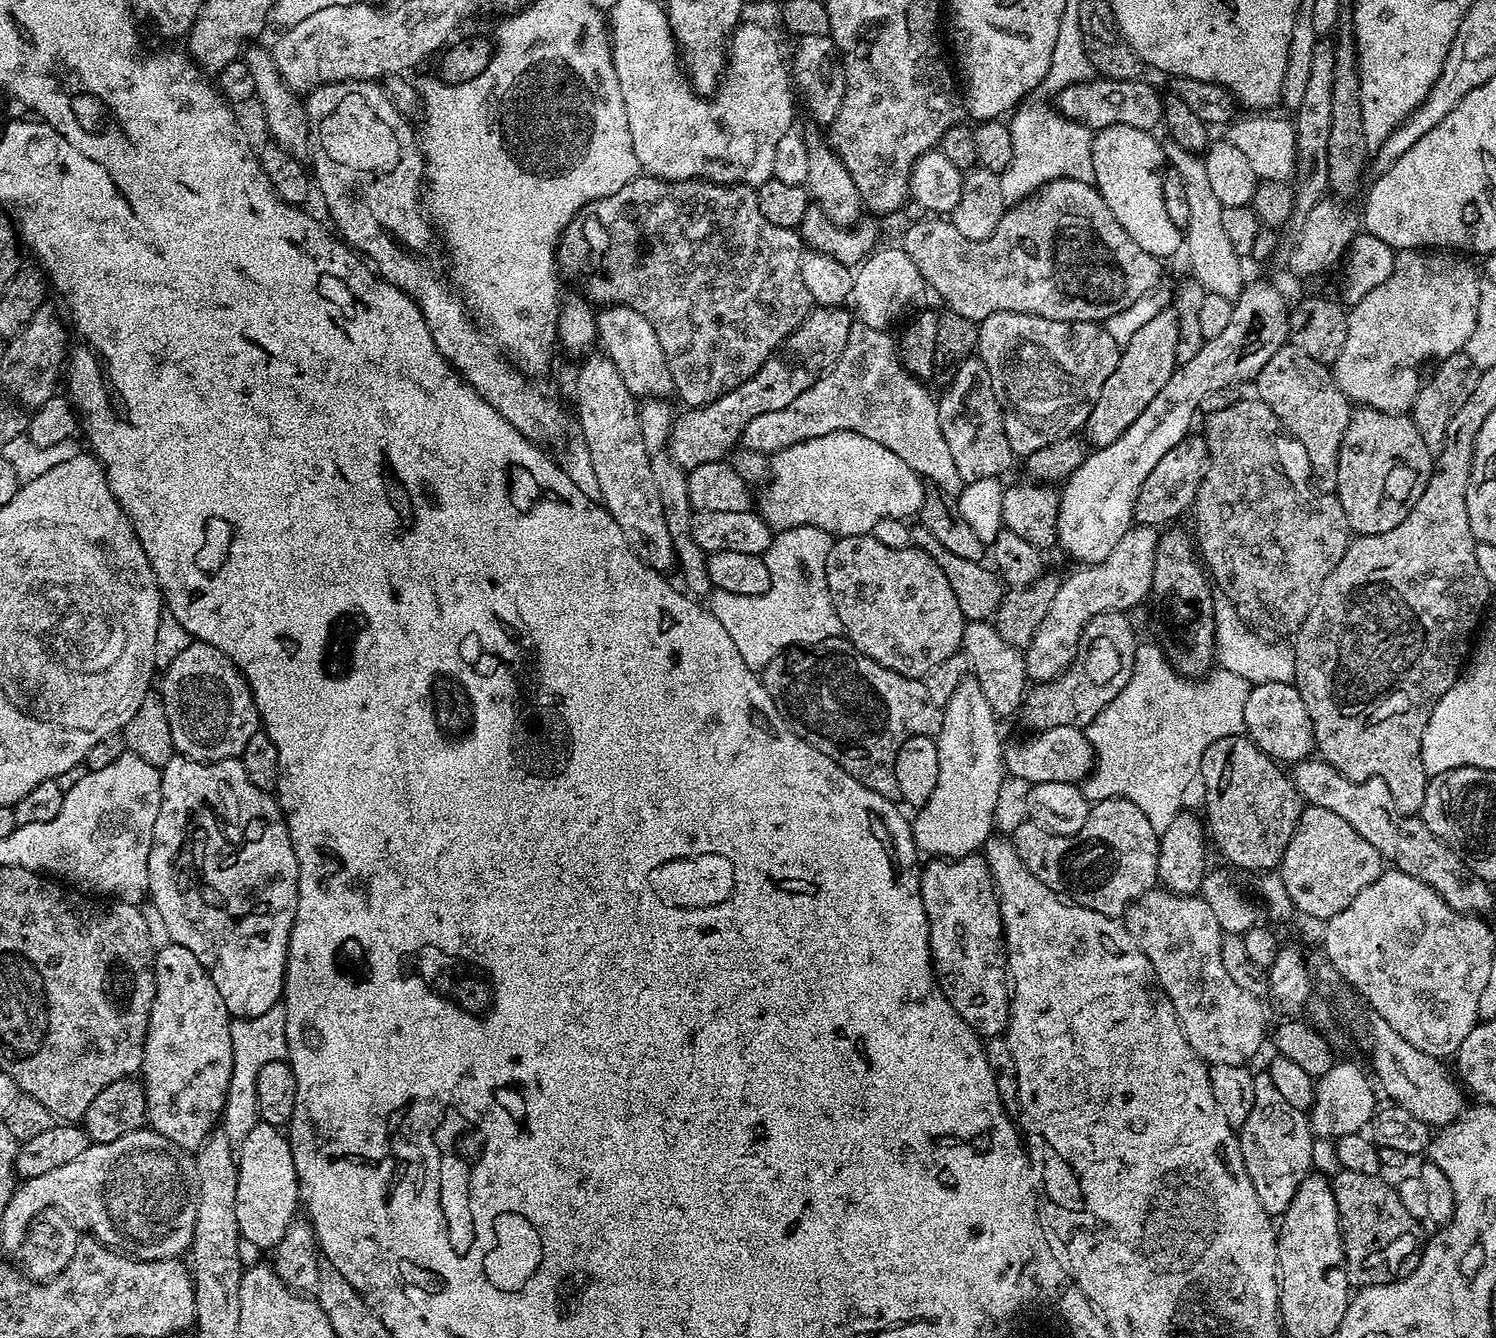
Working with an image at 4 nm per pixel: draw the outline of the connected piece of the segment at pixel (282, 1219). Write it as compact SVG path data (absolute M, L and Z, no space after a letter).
M260 1121L238 1146L236 1155L239 1178L235 1213L241 1239L258 1245L262 1250L275 1249L295 1220L301 1201L300 1184L297 1182L288 1137L281 1129Z

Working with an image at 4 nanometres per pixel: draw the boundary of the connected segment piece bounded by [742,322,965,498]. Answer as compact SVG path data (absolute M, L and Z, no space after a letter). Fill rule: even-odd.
M859 322L853 323L850 338L846 338L846 350L838 358L838 362L827 374L806 394L798 394L790 406L782 410L770 410L770 414L762 414L746 426L742 437L745 449L753 453L771 454L781 452L786 446L794 446L798 442L806 442L810 438L818 438L822 434L835 432L853 432L866 438L874 438L874 442L882 442L886 450L894 450L925 481L939 488L945 496L955 498L964 489L965 483L958 474L958 466L954 466L954 458L950 458L950 450L946 450L946 438L942 438L942 426L938 426L937 401L923 388L921 381L904 369L900 363L898 344L888 337L889 333L882 328L871 328Z

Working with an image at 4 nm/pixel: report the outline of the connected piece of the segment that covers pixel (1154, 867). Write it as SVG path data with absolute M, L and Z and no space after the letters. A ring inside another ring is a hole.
M1098 800L1091 805L1086 824L1072 836L1060 836L1033 822L1020 824L1010 833L1010 839L1018 858L1050 890L1060 893L1071 903L1081 904L1103 916L1123 917L1128 907L1142 894L1146 894L1158 880L1158 850L1160 837L1150 826L1146 814L1129 800Z

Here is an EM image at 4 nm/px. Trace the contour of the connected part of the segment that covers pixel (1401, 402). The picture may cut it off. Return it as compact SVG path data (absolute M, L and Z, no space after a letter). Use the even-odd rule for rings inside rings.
M1448 250L1397 251L1394 270L1390 274L1390 278L1386 278L1386 282L1382 282L1382 286L1377 286L1376 289L1370 290L1370 294L1366 294L1366 298L1362 298L1362 302L1351 305L1350 311L1348 312L1348 325L1346 326L1346 346L1342 346L1342 354L1338 354L1338 358L1334 365L1334 375L1336 384L1342 390L1342 394L1347 396L1353 405L1373 408L1374 410L1382 410L1383 412L1398 412L1401 414L1411 413L1412 403L1422 383L1420 367L1422 367L1427 360L1436 362L1455 352L1465 351L1467 339L1470 338L1470 334L1473 333L1475 323L1478 320L1480 280L1478 279L1477 269L1475 272L1466 261L1459 260L1459 258L1464 259Z

